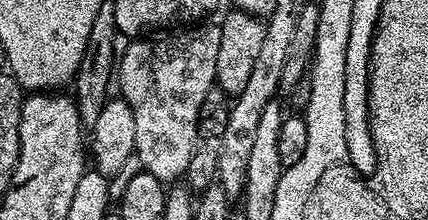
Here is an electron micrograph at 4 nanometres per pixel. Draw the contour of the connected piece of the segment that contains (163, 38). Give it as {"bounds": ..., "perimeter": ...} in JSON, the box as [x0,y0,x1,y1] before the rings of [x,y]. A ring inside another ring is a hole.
{"bounds":[117,23,221,183],"perimeter":[[[207,23],[132,40],[125,55],[117,61],[121,71],[121,97],[129,103],[133,111],[133,127],[137,127],[135,154],[141,159],[144,170],[164,183],[178,182],[189,167],[194,140],[197,139],[198,111],[215,85],[217,51],[221,51],[221,24],[203,24]]]}

